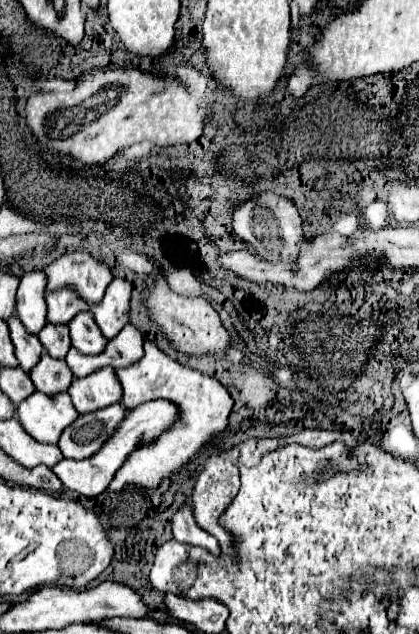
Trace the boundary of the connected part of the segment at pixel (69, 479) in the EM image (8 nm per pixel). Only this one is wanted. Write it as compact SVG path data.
M149 400L147 404L139 404L139 408L133 408L127 414L117 432L107 440L107 444L103 444L103 448L95 456L85 460L63 458L53 466L53 472L59 476L65 488L75 490L87 498L99 496L103 490L107 490L107 486L111 484L111 476L115 476L117 468L123 466L123 460L127 460L129 452L139 448L139 444L147 444L147 440L155 440L155 436L159 436L163 428L171 428L171 424L175 424L175 404L171 404L169 400Z

